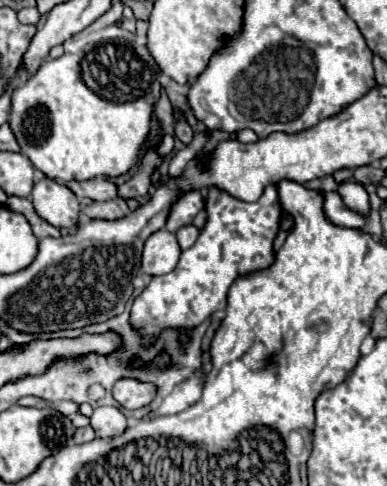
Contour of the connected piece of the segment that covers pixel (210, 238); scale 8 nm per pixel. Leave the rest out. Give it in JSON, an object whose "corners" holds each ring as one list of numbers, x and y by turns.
{"corners":[[268,185,254,203,240,201,218,187,210,187,204,209,206,225,194,247,182,251,174,271,152,277,150,285,132,305,130,321,140,329,146,341,154,341,154,335,164,327,200,325,214,311,226,307,228,289,238,275,266,269,274,261,272,243,282,219,276,185]]}

